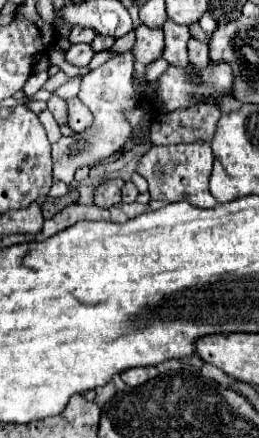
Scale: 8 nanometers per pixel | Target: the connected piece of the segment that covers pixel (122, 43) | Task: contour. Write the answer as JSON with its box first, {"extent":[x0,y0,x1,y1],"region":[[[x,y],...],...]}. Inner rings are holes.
{"extent":[109,30,135,54],"region":[[[132,30],[123,37],[116,39],[115,43],[109,50],[117,54],[125,53],[126,51],[132,49],[135,39],[135,31]]]}

